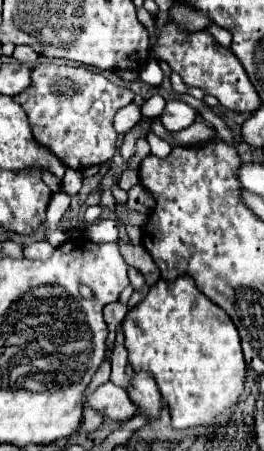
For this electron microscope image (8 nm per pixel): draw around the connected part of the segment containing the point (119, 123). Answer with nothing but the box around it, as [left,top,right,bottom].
[114,104,142,134]

